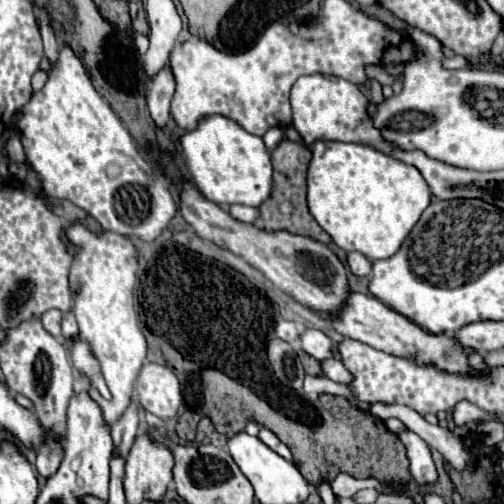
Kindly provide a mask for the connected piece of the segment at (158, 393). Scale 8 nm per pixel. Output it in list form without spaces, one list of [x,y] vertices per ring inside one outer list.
[[[145,363],[141,367],[135,391],[143,409],[161,419],[175,417],[183,401],[177,377],[165,365],[159,363]]]

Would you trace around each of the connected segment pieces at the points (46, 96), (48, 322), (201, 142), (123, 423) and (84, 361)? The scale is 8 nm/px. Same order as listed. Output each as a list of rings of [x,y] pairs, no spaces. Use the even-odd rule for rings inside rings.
[[[69,45],[59,47],[59,61],[55,69],[49,71],[49,81],[41,91],[31,95],[27,105],[21,107],[21,119],[15,123],[15,127],[25,147],[27,161],[43,179],[43,189],[55,199],[67,199],[85,209],[107,231],[153,241],[173,221],[177,205],[167,189],[167,181],[163,181],[163,177],[157,175],[141,155],[127,127],[121,123],[109,103],[105,103],[105,99],[95,91],[89,75]]]
[[[51,309],[51,311],[43,313],[43,317],[41,317],[41,323],[43,323],[45,331],[49,331],[55,339],[61,339],[61,315],[63,315],[61,311]]]
[[[211,115],[199,119],[193,131],[185,131],[181,137],[183,159],[187,171],[201,191],[201,195],[217,205],[261,205],[271,193],[271,157],[261,137],[247,133],[241,125],[223,115]]]
[[[131,403],[125,415],[111,427],[111,437],[113,437],[113,455],[121,455],[123,459],[127,457],[135,437],[139,431],[139,415],[137,415],[137,405]]]
[[[75,341],[75,343],[71,345],[69,353],[71,353],[71,359],[73,359],[73,363],[75,363],[75,369],[79,369],[83,375],[87,375],[89,381],[91,381],[91,385],[95,385],[105,399],[111,399],[111,393],[109,393],[109,389],[107,389],[107,385],[105,385],[105,381],[103,381],[103,377],[101,377],[99,363],[97,363],[97,359],[93,357],[89,345],[83,343],[83,341]]]

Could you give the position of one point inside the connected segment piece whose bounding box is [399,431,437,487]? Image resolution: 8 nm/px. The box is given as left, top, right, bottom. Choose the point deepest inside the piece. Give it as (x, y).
(423, 470)

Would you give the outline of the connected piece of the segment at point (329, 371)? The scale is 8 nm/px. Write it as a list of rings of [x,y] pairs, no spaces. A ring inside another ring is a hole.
[[[337,355],[321,361],[321,371],[325,373],[325,377],[329,377],[331,381],[337,381],[337,383],[349,383],[353,379]]]

